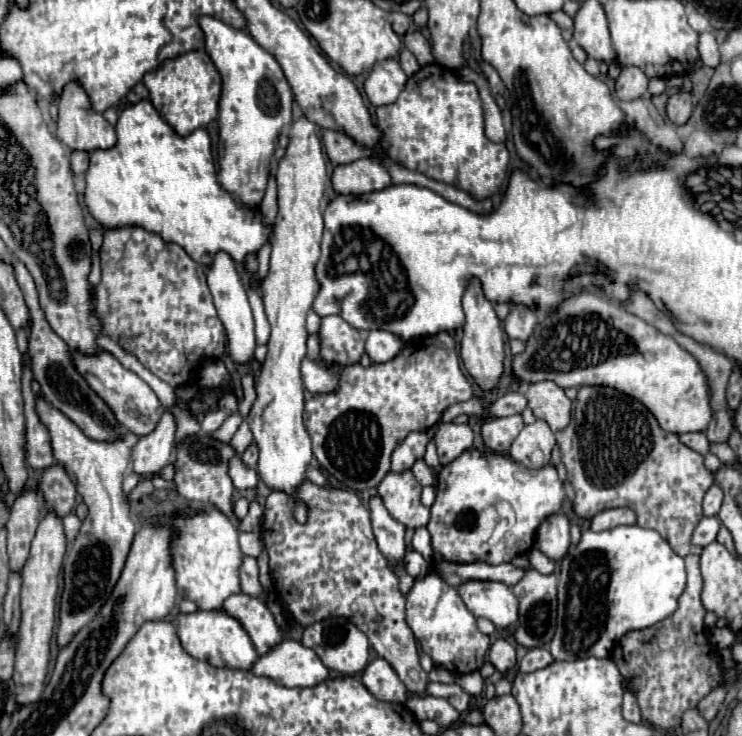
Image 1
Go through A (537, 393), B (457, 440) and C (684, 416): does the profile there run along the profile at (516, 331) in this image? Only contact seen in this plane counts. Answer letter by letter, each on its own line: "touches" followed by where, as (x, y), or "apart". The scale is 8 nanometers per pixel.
A: apart
B: apart
C: touches (533, 329)

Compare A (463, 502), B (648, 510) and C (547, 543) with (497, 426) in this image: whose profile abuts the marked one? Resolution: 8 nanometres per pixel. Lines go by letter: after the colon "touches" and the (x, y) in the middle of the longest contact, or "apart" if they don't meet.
A: touches (496, 452)
B: apart
C: apart

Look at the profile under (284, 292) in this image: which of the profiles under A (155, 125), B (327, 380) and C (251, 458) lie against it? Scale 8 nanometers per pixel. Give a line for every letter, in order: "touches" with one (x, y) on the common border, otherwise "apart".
A: touches (271, 233)
B: touches (300, 375)
C: touches (258, 452)

